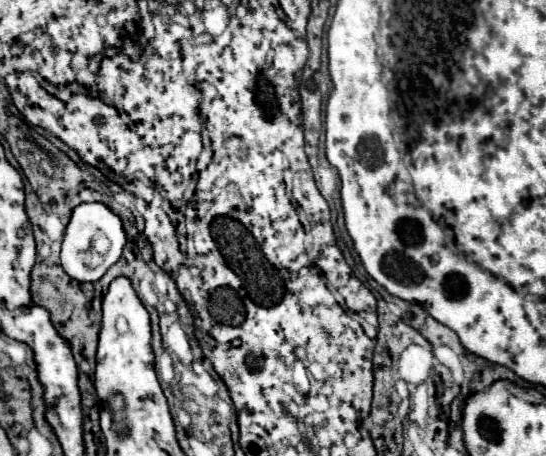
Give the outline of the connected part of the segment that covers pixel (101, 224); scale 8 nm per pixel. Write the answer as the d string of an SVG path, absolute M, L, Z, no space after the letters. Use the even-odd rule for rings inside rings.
M83 203L83 205L79 205L79 207L73 209L71 221L67 225L63 247L61 247L61 265L63 265L65 273L71 279L75 279L75 281L81 281L81 283L99 281L101 275L105 275L105 271L121 257L121 251L123 251L125 243L127 243L127 239L125 239L125 231L123 231L121 219L109 207L105 207L103 203ZM97 235L105 235L109 239L109 249L101 257L101 261L91 267L89 261L87 261L87 255L89 255L89 251L91 251L93 241L95 241Z

